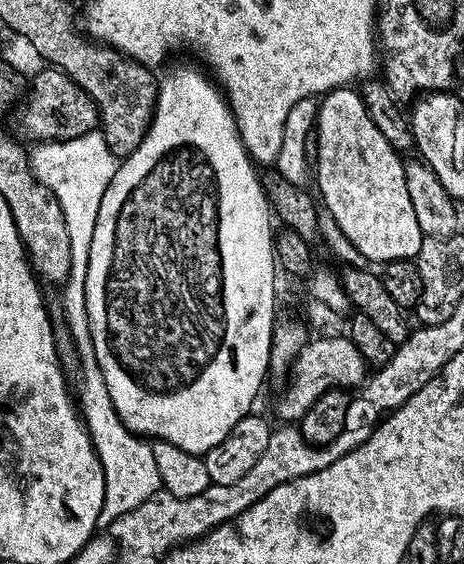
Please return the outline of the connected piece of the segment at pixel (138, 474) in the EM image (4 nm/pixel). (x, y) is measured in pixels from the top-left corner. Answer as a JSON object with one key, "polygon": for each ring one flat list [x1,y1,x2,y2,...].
{"polygon":[[100,131,66,141,47,141,38,144,34,149,37,149,31,153,34,178,48,187,57,198,70,235,72,269,63,285,65,313,69,316,68,332,79,354,79,373,85,376,85,394,79,397,79,409,85,427,89,431,89,438,93,441,99,463,103,467,105,494,97,524,104,527,115,523,115,519,127,515,127,511,135,511,139,503,151,499,151,495,155,495,161,488,159,467,155,467,152,444,146,438,130,431,119,419,115,403,111,403,107,383,93,354,93,340,89,334,89,320,85,306,85,272,89,266,91,235,95,235,95,219,99,215,99,203,103,203,103,191,107,191,115,175,119,158,111,151,104,133]]}

